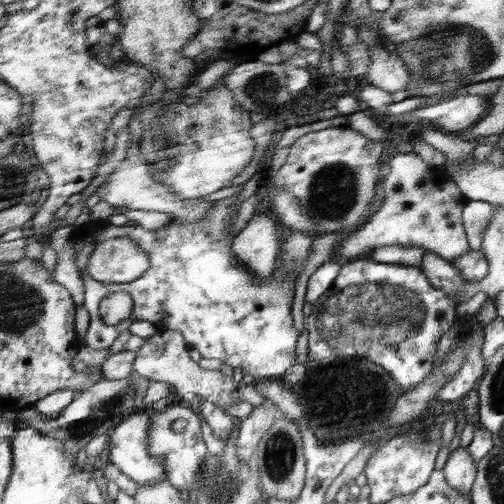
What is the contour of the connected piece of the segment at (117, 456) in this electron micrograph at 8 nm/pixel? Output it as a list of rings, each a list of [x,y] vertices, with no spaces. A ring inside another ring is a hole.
[[[143,409],[124,419],[108,432],[109,460],[119,468],[122,474],[126,474],[136,484],[153,484],[153,482],[161,480],[163,476],[166,477],[165,466],[158,459],[155,459],[148,450],[150,423],[148,411]]]

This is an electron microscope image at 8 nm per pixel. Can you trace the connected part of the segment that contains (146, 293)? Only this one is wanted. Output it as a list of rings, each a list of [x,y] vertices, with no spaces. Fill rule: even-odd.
[[[237,187],[235,195],[212,202],[213,206],[209,213],[196,222],[180,224],[180,222],[168,222],[161,229],[149,230],[141,225],[109,225],[104,228],[103,233],[97,234],[98,239],[88,236],[82,237],[74,242],[76,247],[76,265],[84,282],[84,304],[83,308],[89,313],[90,328],[86,332],[86,338],[82,343],[94,350],[108,349],[116,338],[133,324],[136,320],[146,320],[156,326],[157,331],[176,330],[184,338],[186,345],[191,349],[196,349],[201,354],[201,358],[216,358],[224,364],[240,369],[244,374],[251,374],[255,378],[266,378],[278,380],[288,368],[296,366],[296,338],[298,332],[294,327],[292,317],[292,305],[295,296],[294,271],[292,266],[284,269],[280,277],[276,274],[270,275],[260,283],[244,263],[236,259],[232,251],[232,236],[230,236],[230,222],[234,222],[234,202],[239,197],[241,188]],[[109,238],[129,238],[135,242],[150,258],[150,269],[134,282],[126,284],[104,283],[94,280],[87,274],[88,260],[92,251],[97,247],[99,239]],[[124,291],[132,297],[132,314],[120,324],[108,326],[102,316],[100,316],[99,305],[106,295],[112,292]]]

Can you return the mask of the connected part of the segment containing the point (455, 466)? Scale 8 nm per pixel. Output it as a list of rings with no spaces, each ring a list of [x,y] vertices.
[[[460,447],[449,454],[442,471],[453,487],[456,487],[465,497],[469,497],[477,475],[477,466],[467,448]]]

